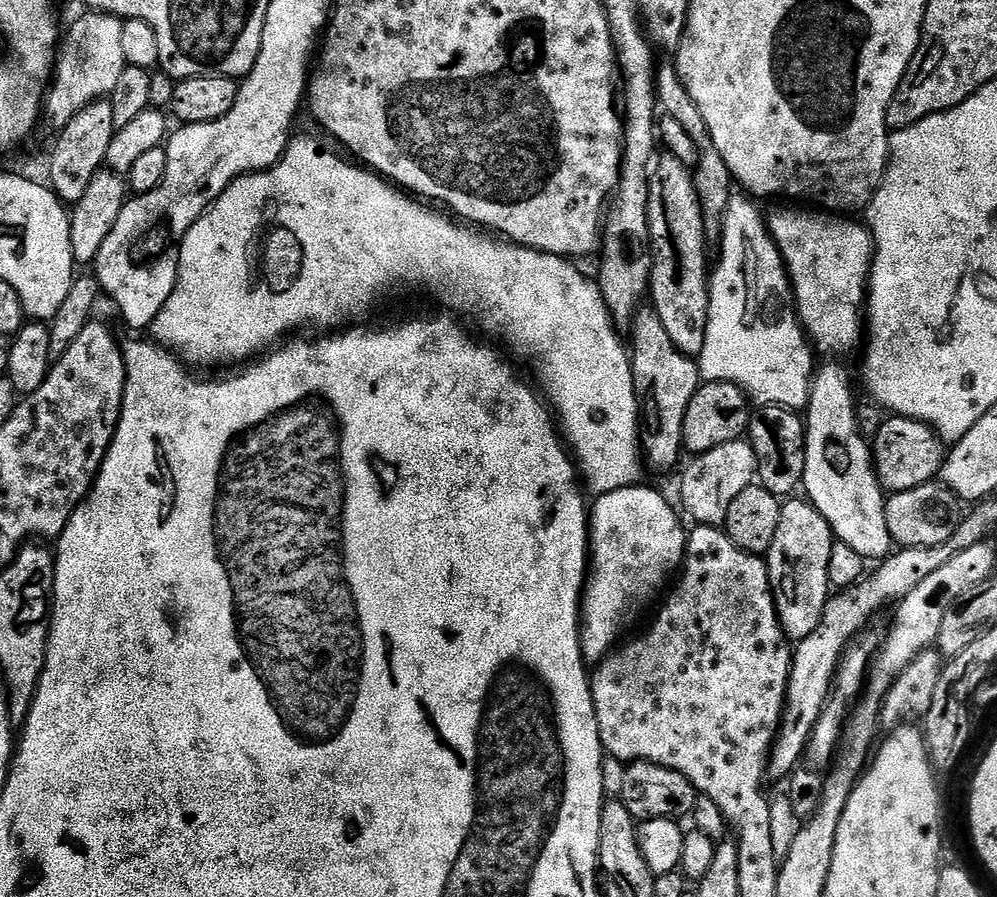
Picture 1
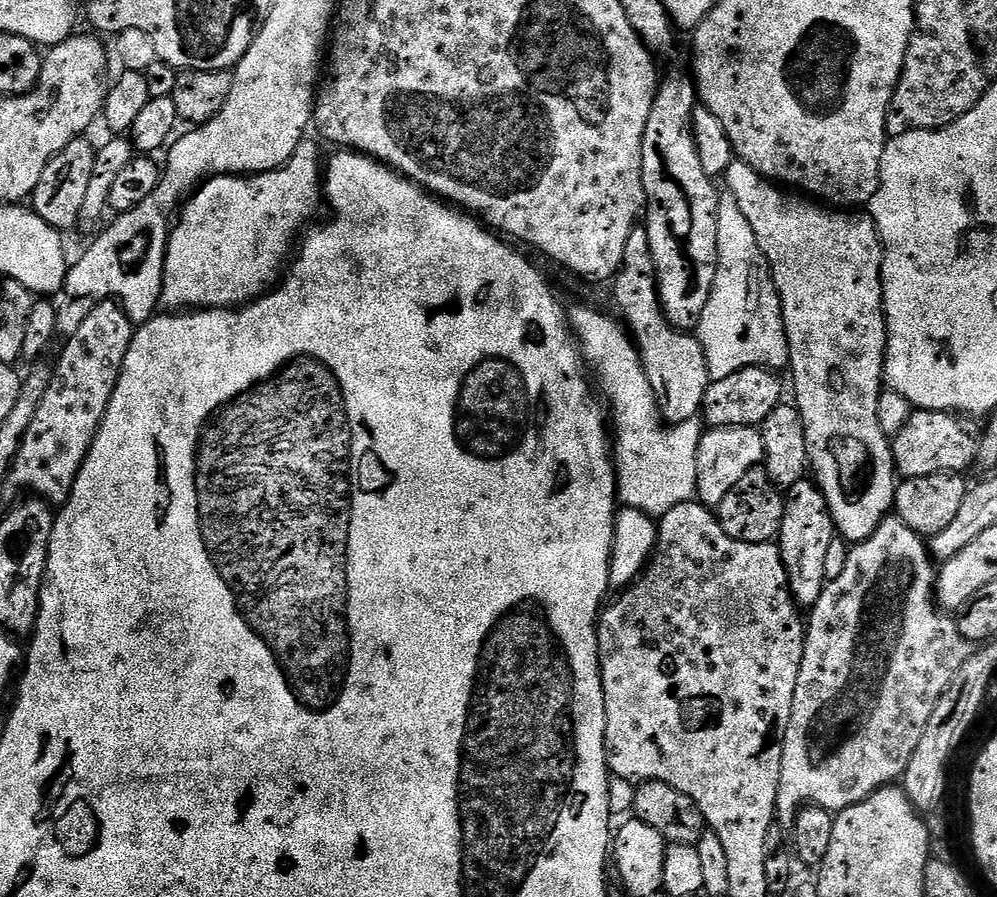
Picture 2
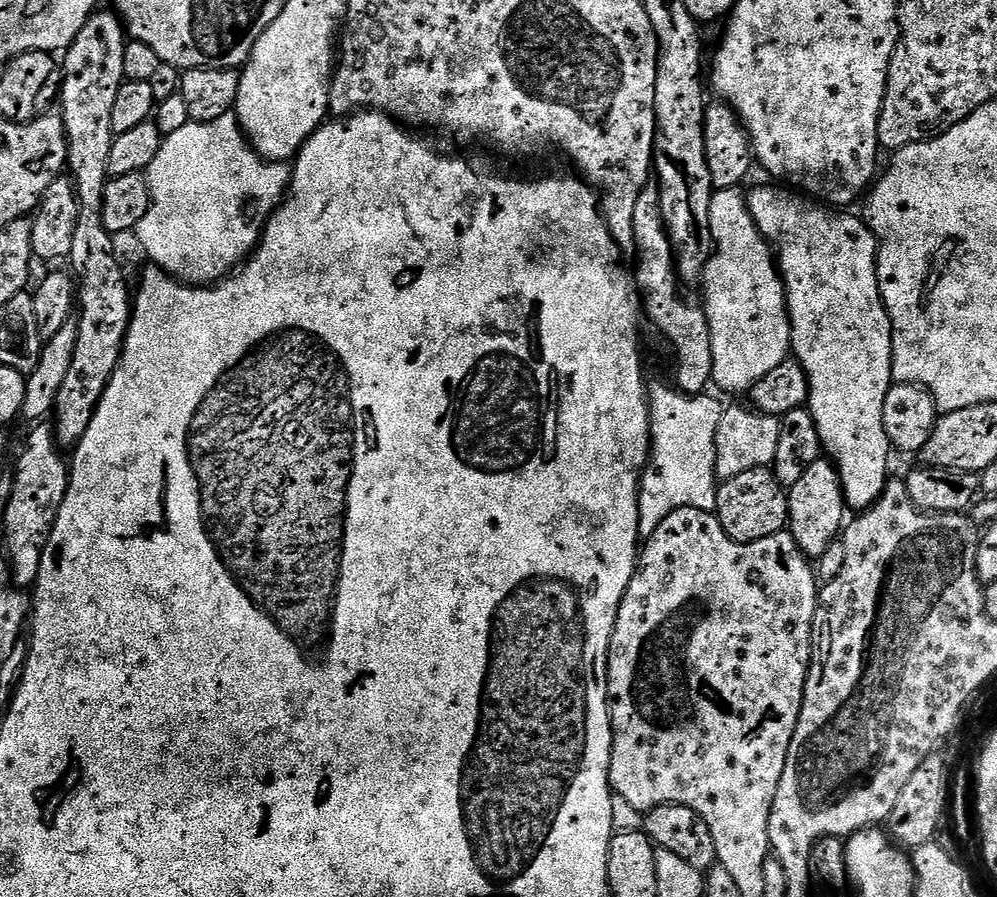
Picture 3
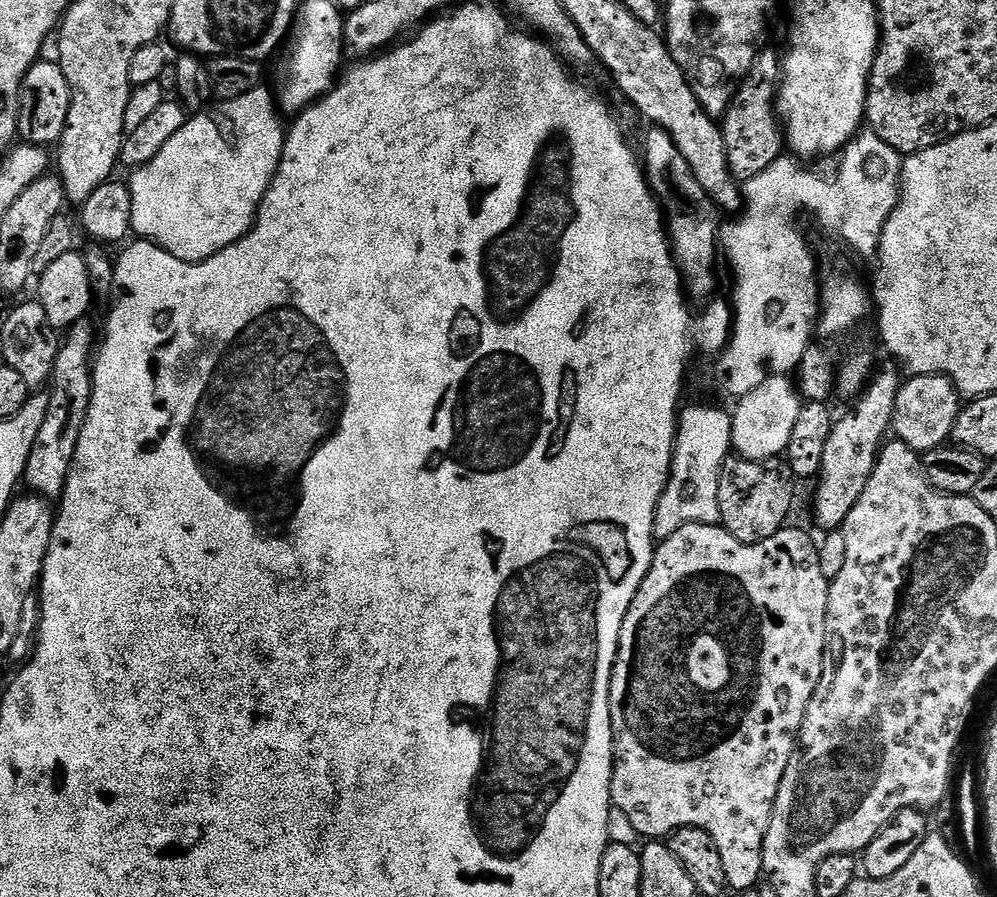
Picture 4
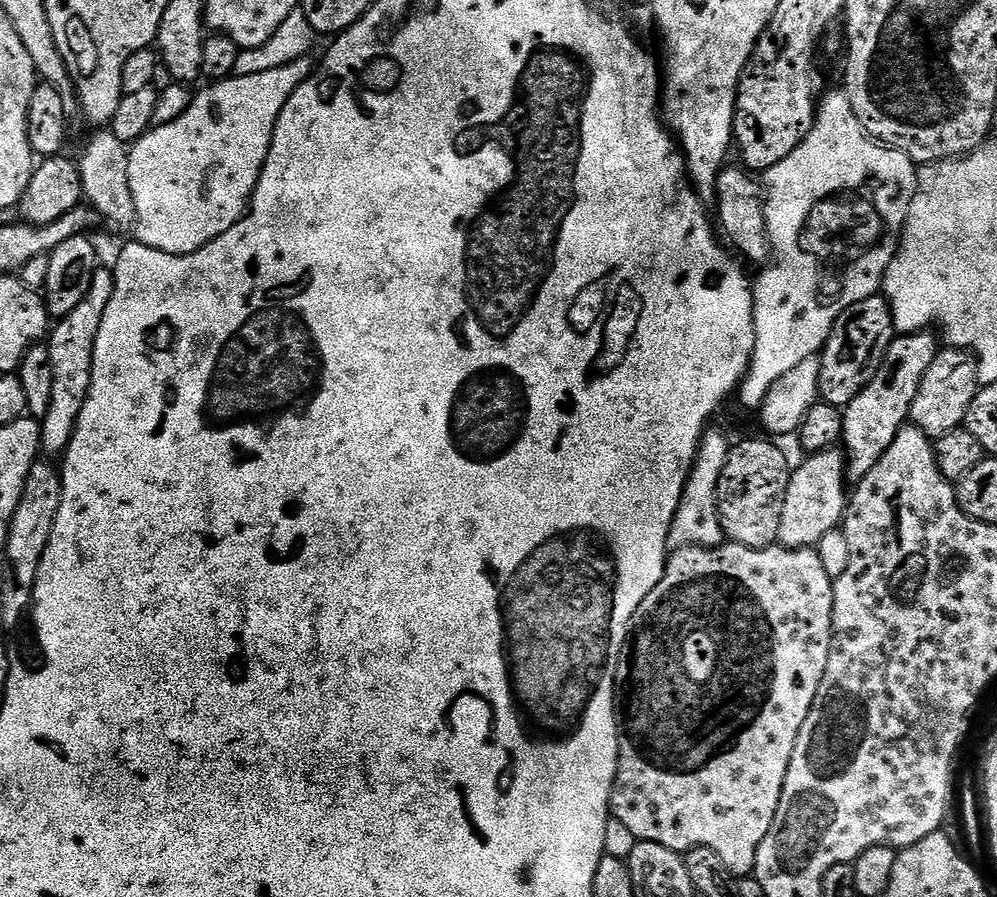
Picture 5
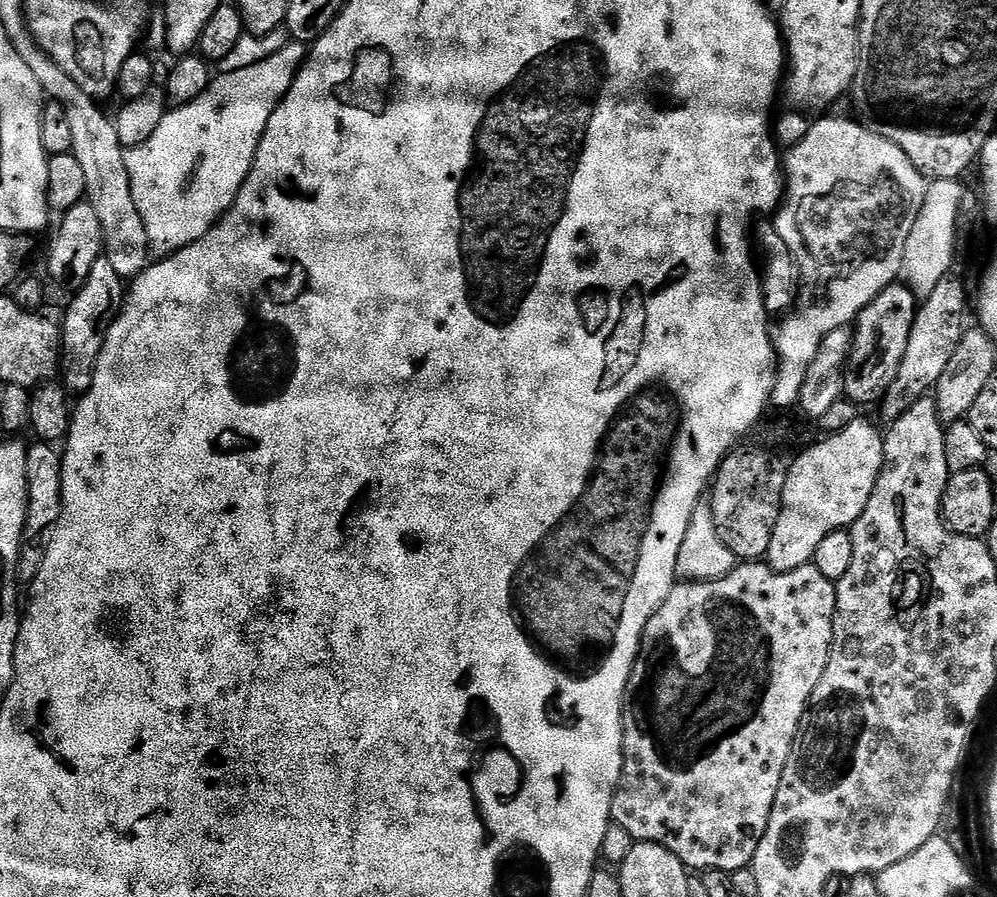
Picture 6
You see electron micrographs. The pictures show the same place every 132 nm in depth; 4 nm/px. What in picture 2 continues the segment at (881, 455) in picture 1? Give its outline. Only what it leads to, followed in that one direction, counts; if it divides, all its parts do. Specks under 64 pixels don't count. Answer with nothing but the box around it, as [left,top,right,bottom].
[890,411,981,478]

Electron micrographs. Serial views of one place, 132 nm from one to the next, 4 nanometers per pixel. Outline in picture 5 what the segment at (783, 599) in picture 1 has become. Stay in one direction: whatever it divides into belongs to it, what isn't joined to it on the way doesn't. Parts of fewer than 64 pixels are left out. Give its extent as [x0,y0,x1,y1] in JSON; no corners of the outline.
[843,330,938,482]

